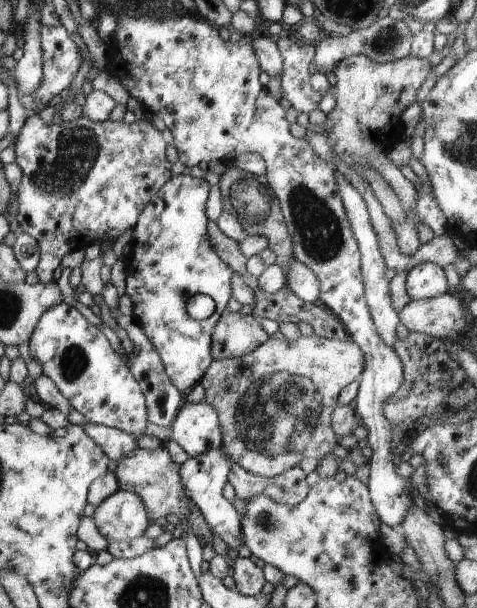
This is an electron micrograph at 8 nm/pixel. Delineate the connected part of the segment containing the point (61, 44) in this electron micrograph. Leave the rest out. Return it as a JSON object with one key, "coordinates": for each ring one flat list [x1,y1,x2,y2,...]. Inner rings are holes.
{"coordinates":[[66,26,41,27,43,79,32,97,42,103,48,104,52,97,70,87,83,63,83,53,70,33,70,28]]}

